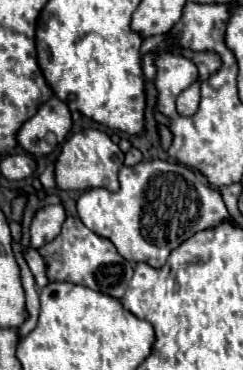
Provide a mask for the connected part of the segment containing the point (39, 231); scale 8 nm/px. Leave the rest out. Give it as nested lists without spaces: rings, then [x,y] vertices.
[[[47,205],[39,209],[31,221],[31,247],[39,249],[43,243],[49,243],[59,235],[63,221],[67,219],[63,205]]]

